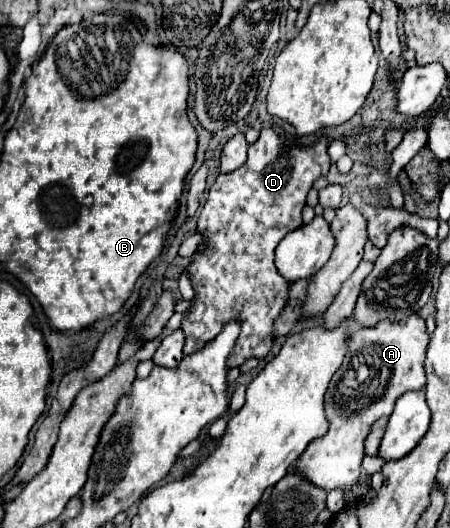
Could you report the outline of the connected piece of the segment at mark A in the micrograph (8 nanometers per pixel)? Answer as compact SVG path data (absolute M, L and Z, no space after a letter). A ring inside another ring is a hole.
M417 313L401 323L381 321L381 325L373 329L353 329L353 333L349 333L349 353L325 393L329 431L305 449L295 463L295 471L325 491L355 491L357 497L365 499L369 495L369 485L361 483L361 461L365 457L363 441L377 419L393 413L393 405L401 393L425 387L427 345L429 335L425 321Z

